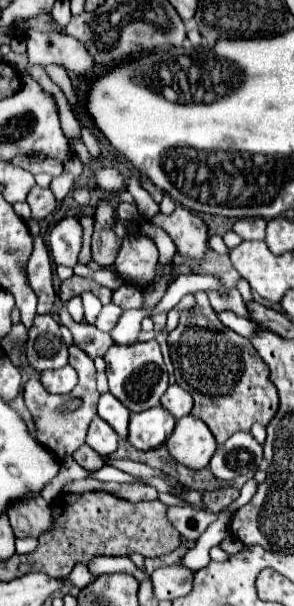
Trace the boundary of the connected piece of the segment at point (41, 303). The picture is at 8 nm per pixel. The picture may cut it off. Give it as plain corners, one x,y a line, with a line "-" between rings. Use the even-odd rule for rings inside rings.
36,236
34,240
34,252
26,264
26,272
30,286
38,296
38,314
48,314
52,310
56,292
52,286
52,264
48,246
42,236

